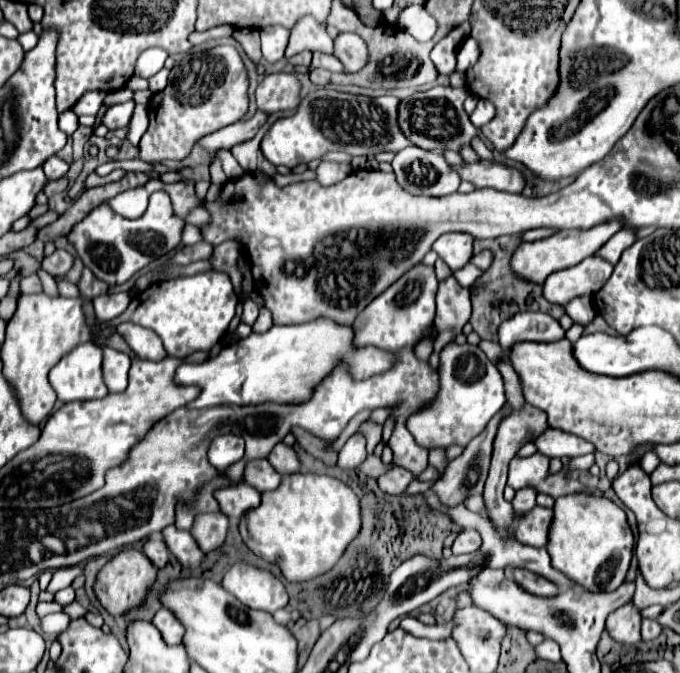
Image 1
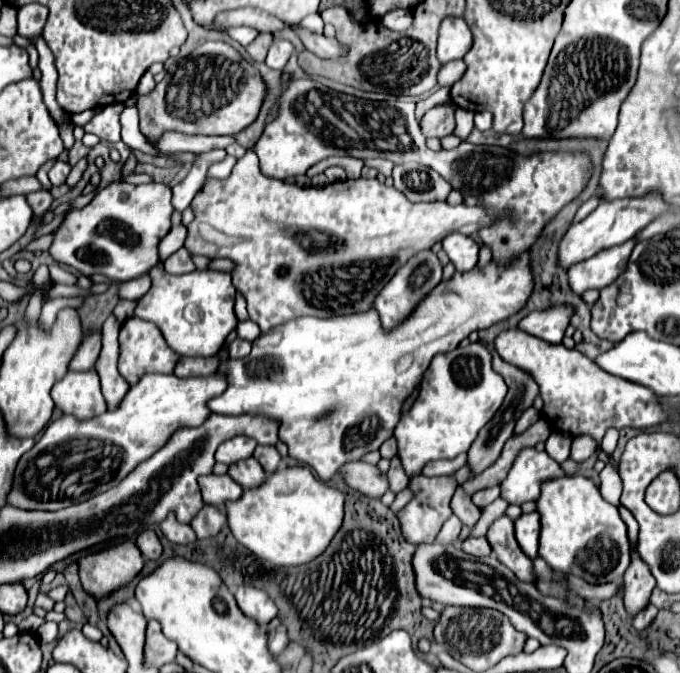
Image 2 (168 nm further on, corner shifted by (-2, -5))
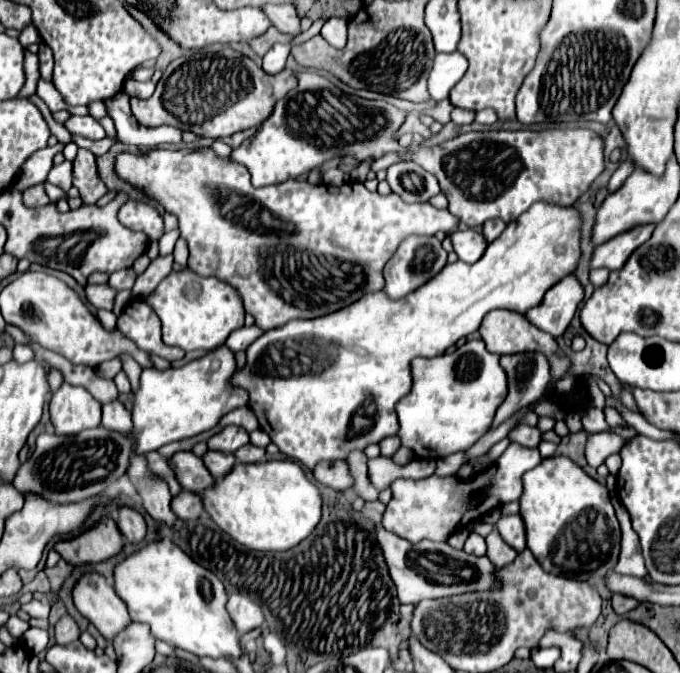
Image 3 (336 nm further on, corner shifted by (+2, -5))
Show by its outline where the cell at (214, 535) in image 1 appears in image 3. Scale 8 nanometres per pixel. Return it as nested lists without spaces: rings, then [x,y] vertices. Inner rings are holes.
[[[181,491],[181,495],[173,497],[171,501],[171,509],[173,513],[183,519],[183,521],[191,521],[191,519],[199,519],[203,513],[203,499],[197,493],[187,493]]]

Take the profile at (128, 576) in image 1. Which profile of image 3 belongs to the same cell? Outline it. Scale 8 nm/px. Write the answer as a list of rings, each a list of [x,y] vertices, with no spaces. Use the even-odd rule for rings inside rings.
[[[103,517],[91,531],[75,539],[55,543],[57,553],[71,565],[89,565],[111,559],[123,551],[123,537],[113,519]]]

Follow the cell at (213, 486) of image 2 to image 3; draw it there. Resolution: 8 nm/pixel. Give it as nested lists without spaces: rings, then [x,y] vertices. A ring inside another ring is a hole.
[[[187,451],[175,453],[169,463],[175,469],[175,475],[185,491],[203,495],[205,489],[215,485],[215,479],[207,471],[205,463],[199,457],[195,457],[193,453],[187,453]]]

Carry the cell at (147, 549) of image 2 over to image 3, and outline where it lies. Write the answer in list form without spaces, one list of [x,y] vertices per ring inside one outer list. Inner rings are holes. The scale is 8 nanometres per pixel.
[[[121,507],[119,509],[119,517],[117,517],[117,525],[119,525],[119,531],[127,537],[129,543],[133,545],[139,545],[145,535],[147,535],[147,525],[145,525],[145,519],[135,511],[135,509],[129,509],[129,507]]]

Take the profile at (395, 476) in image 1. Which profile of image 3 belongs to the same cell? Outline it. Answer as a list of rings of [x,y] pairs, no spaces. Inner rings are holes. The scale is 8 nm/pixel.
[[[331,461],[331,463],[319,463],[313,469],[313,475],[319,483],[335,489],[335,491],[347,491],[351,489],[353,483],[353,475],[349,471],[349,465],[345,461]]]

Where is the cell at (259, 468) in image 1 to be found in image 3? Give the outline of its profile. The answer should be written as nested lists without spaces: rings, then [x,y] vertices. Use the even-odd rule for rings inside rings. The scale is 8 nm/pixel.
[[[207,451],[207,455],[203,457],[209,473],[219,481],[223,479],[235,465],[235,455],[231,453],[221,453],[221,451]]]

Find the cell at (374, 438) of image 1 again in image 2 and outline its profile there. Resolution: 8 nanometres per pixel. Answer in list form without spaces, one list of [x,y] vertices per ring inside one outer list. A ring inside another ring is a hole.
[[[525,251],[503,267],[491,261],[485,267],[473,267],[465,273],[455,271],[449,281],[441,281],[439,287],[427,293],[427,299],[423,299],[407,319],[389,331],[383,329],[375,307],[365,313],[329,319],[291,319],[285,325],[259,335],[247,357],[229,359],[221,365],[221,371],[227,375],[227,389],[209,401],[209,409],[221,415],[265,415],[277,419],[279,439],[289,447],[289,457],[315,469],[321,481],[329,481],[343,463],[357,461],[365,453],[379,449],[381,443],[393,435],[393,429],[401,419],[405,399],[415,391],[437,353],[449,353],[471,331],[487,329],[521,311],[525,307],[523,303],[527,303],[533,293],[533,283],[531,255]]]

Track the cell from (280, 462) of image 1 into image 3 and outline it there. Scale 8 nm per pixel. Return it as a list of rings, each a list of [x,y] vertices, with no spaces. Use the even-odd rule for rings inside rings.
[[[243,445],[243,447],[239,447],[235,453],[233,453],[241,463],[261,463],[261,461],[265,461],[265,449],[259,449],[259,447],[255,447],[255,445]]]

